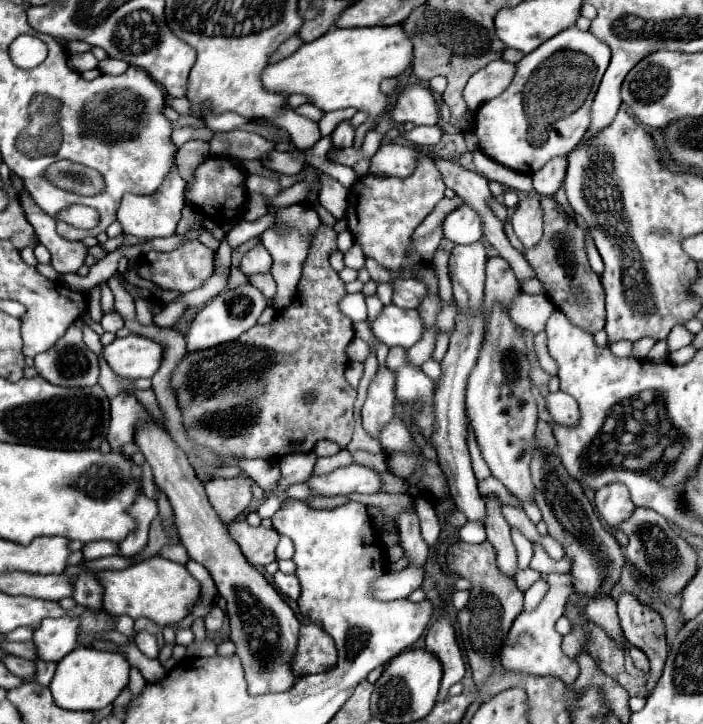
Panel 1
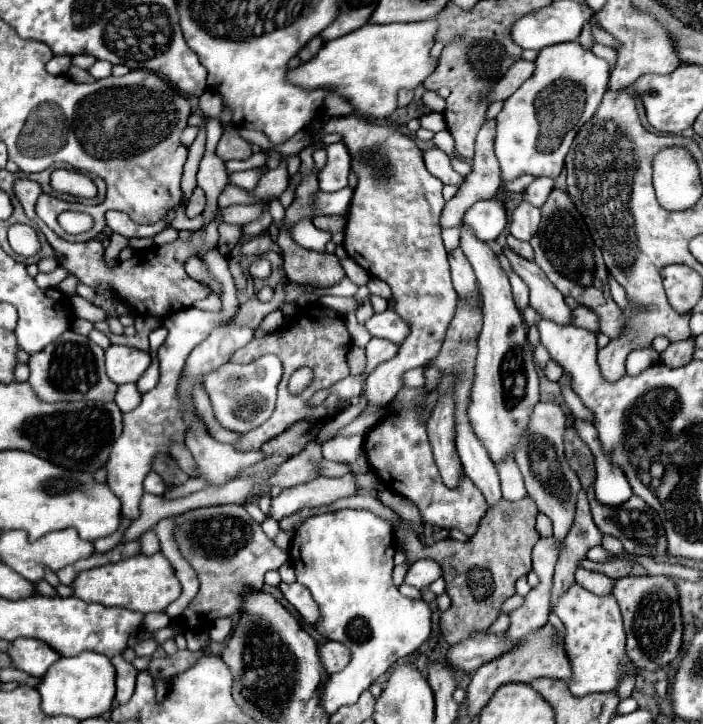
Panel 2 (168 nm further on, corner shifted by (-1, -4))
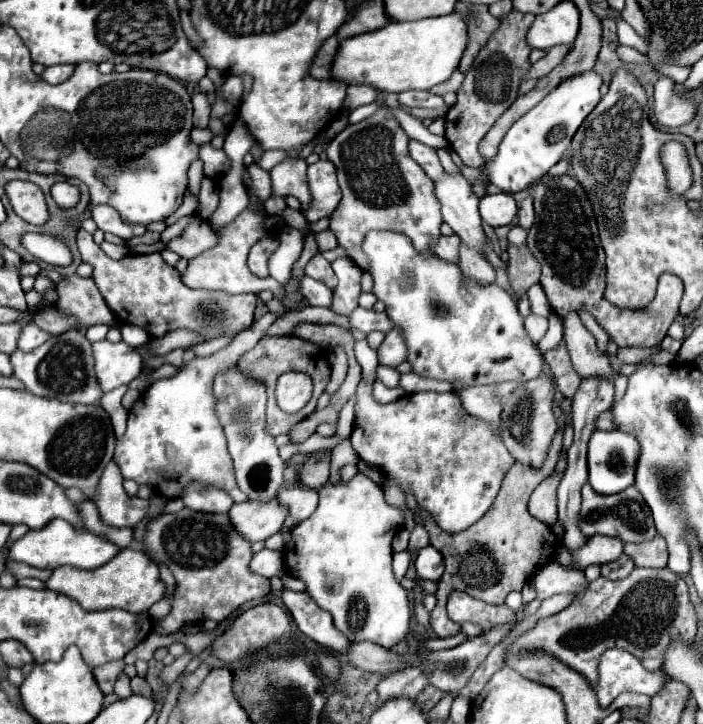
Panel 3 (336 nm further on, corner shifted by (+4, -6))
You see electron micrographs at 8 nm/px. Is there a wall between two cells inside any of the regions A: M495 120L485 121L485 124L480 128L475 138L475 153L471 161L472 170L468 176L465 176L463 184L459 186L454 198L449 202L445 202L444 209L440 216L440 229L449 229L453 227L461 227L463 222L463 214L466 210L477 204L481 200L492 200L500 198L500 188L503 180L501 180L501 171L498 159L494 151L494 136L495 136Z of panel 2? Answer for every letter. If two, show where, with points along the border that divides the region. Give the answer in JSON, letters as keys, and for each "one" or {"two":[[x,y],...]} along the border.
{"A":"one"}

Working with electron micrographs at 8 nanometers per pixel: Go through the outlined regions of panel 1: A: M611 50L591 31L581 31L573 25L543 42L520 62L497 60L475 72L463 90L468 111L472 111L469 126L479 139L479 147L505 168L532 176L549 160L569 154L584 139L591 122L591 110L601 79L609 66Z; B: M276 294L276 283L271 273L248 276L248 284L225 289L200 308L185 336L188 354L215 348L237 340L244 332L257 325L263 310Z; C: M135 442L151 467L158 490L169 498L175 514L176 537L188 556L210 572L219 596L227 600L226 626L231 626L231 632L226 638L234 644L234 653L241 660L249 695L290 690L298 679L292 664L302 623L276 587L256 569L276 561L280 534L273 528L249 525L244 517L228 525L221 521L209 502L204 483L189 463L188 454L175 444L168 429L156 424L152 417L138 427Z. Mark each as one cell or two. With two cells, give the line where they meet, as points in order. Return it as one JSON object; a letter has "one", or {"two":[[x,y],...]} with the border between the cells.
{"A":{"two":[[516,63],[516,72],[512,81],[498,95],[489,99],[473,112]]},"B":{"two":[[248,283],[259,292],[269,301]]},"C":{"two":[[227,525],[228,534],[238,546],[242,555],[255,567]]}}

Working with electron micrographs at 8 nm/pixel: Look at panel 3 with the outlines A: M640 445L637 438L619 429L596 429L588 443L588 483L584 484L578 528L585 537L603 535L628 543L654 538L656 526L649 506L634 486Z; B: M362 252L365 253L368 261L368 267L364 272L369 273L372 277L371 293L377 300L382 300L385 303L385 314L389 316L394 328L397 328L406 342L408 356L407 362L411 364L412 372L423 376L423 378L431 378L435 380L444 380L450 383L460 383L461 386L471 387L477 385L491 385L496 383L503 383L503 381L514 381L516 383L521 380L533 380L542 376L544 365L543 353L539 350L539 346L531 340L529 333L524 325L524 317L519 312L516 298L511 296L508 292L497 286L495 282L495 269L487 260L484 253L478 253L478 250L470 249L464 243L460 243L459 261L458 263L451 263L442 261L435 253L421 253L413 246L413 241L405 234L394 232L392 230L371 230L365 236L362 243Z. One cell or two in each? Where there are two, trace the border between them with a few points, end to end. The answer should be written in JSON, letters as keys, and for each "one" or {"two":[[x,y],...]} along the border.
{"A":{"two":[[587,483],[602,494],[616,493],[631,484],[633,485]]},"B":{"two":[[458,262],[461,272],[465,276],[481,284],[493,283]]}}

